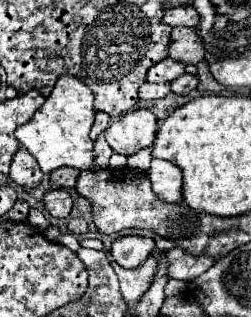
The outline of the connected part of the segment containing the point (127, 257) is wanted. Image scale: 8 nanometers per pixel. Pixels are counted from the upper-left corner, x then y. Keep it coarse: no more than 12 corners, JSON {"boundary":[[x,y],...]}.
{"boundary":[[140,235],[120,237],[110,249],[124,269],[142,265],[154,239]]}

